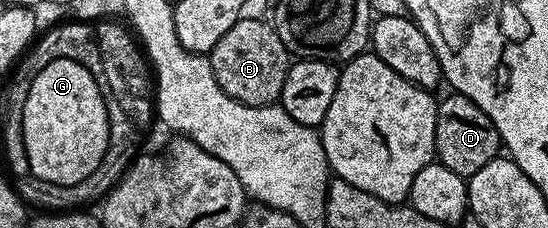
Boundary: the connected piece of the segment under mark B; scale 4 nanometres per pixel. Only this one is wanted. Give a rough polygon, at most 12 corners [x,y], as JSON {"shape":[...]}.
{"shape":[[240,18],[209,57],[247,108],[280,101],[293,61],[274,25]]}

